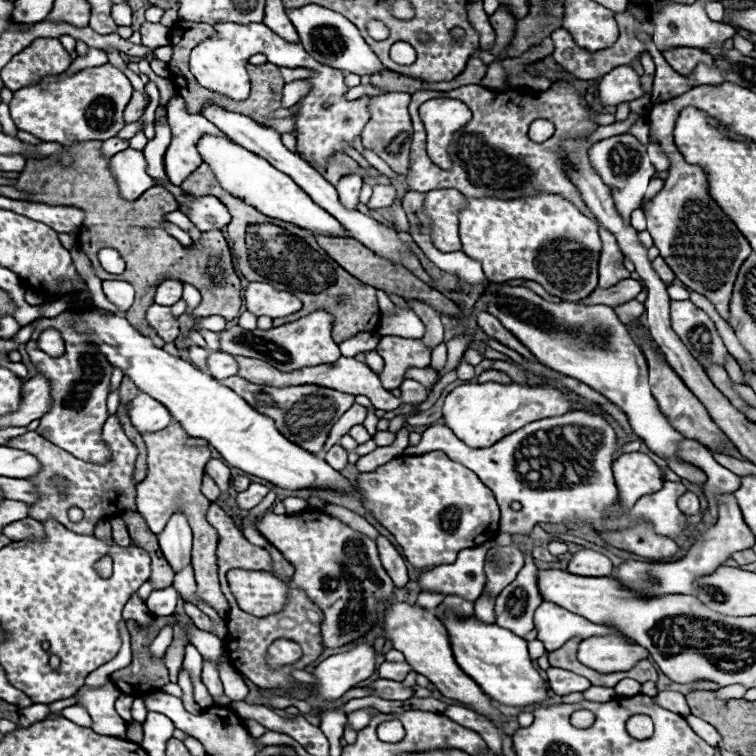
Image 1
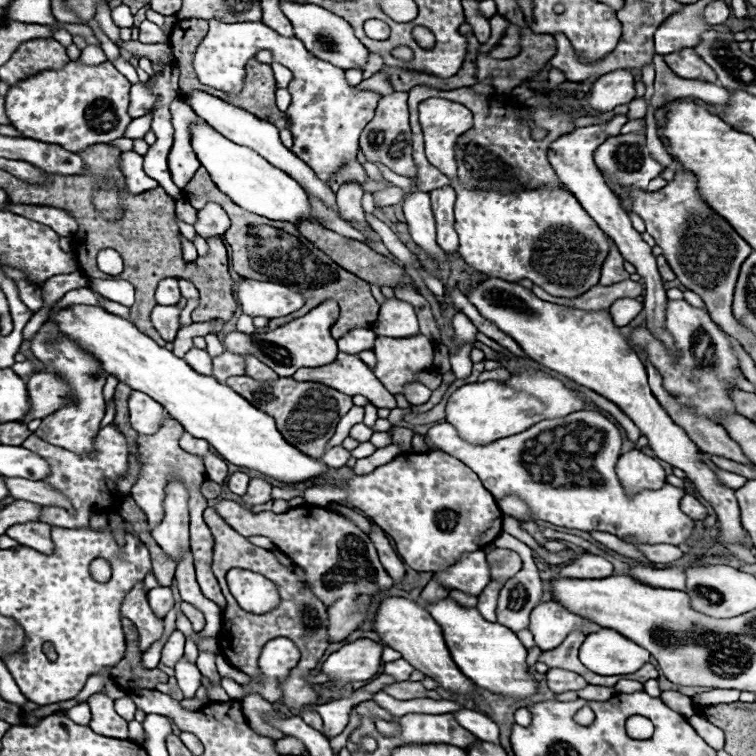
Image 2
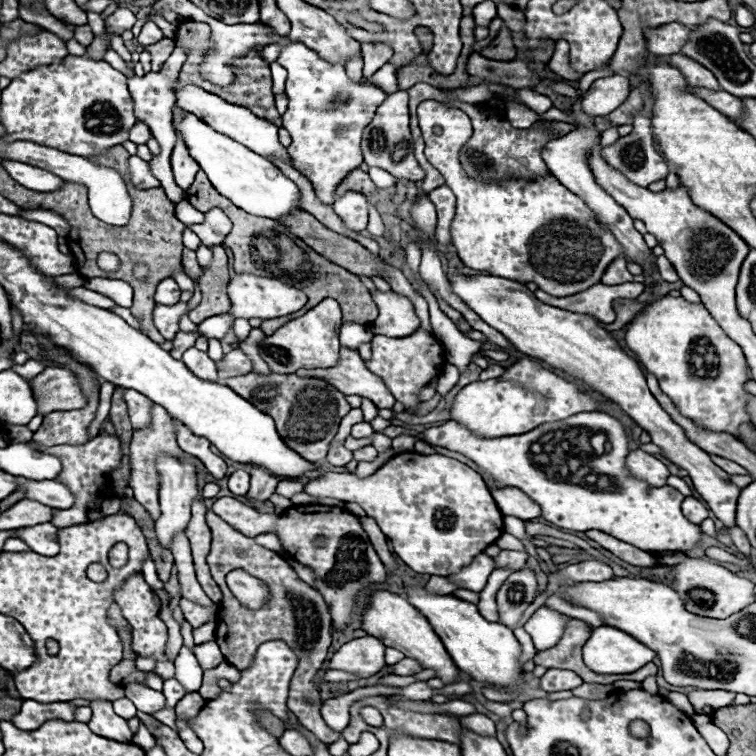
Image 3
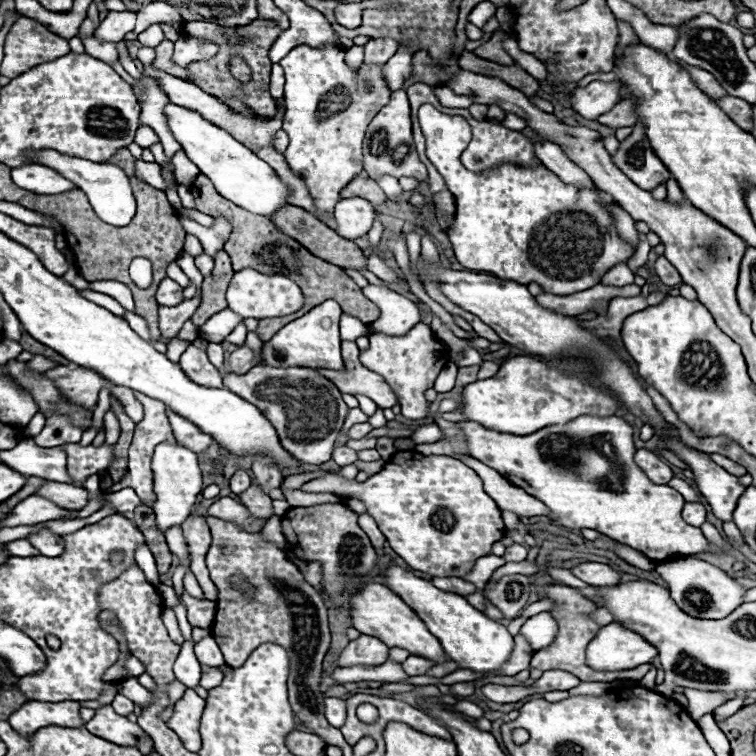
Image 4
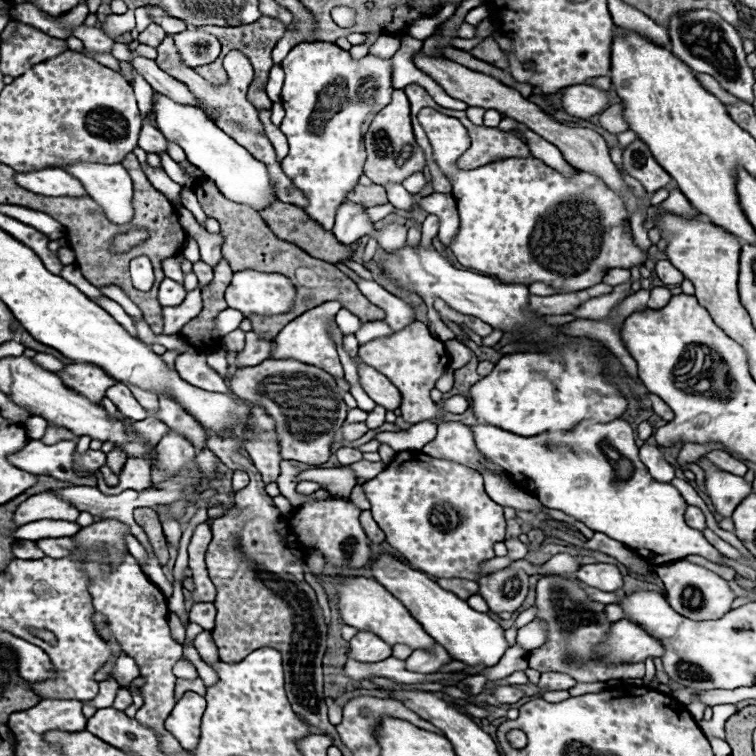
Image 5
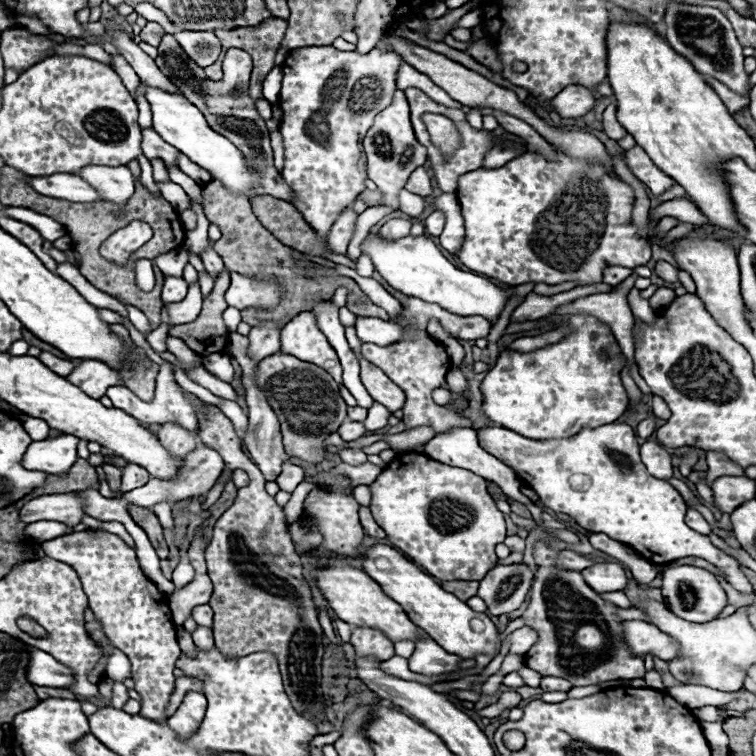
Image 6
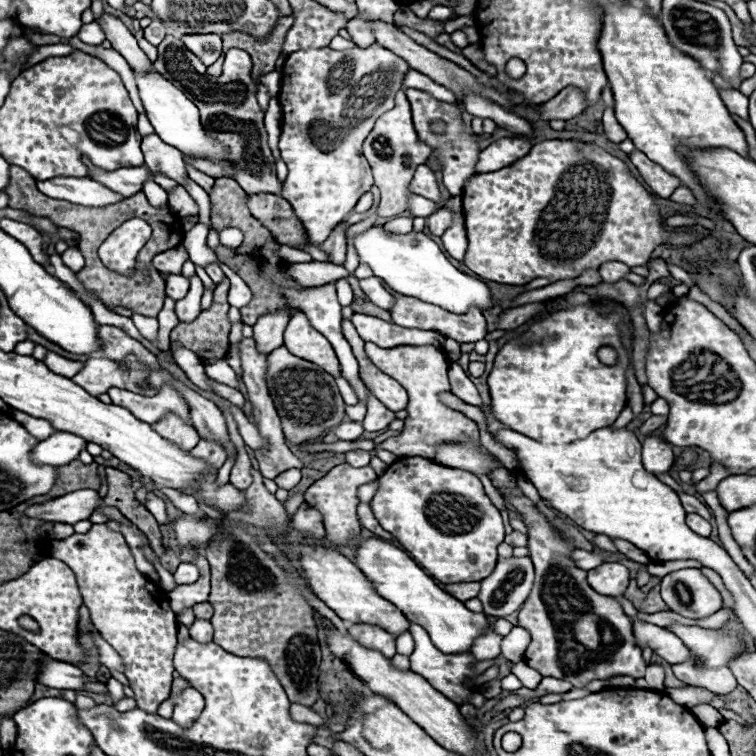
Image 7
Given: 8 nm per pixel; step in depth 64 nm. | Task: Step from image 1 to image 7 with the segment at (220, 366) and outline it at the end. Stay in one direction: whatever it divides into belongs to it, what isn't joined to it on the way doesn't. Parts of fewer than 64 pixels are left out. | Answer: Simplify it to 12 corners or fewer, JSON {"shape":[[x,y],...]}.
{"shape":[[270,312],[254,324],[260,352],[270,354],[294,312]]}

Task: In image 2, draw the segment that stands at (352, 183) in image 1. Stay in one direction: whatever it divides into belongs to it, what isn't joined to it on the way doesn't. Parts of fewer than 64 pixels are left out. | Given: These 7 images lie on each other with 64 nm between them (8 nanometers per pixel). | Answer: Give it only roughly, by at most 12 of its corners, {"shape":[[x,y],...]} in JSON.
{"shape":[[344,184],[336,192],[336,208],[352,224],[366,222],[364,190]]}

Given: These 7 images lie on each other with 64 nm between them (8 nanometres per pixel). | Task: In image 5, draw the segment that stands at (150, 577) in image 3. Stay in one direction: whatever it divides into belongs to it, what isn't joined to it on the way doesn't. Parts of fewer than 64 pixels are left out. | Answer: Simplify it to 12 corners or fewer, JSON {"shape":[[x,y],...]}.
{"shape":[[131,534],[125,541],[141,567],[148,559],[145,548]]}

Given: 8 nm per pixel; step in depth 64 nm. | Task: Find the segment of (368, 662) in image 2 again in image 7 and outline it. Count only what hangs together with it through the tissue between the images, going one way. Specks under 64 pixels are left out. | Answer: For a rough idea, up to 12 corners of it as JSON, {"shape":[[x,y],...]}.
{"shape":[[348,624],[348,632],[386,658],[396,654],[396,636],[374,624]]}

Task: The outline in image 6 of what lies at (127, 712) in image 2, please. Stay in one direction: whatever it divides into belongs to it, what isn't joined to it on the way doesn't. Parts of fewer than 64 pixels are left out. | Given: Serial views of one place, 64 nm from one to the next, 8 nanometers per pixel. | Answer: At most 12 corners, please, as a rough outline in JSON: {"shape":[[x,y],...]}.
{"shape":[[122,682],[112,686],[112,706],[122,708],[128,700],[126,686]]}

